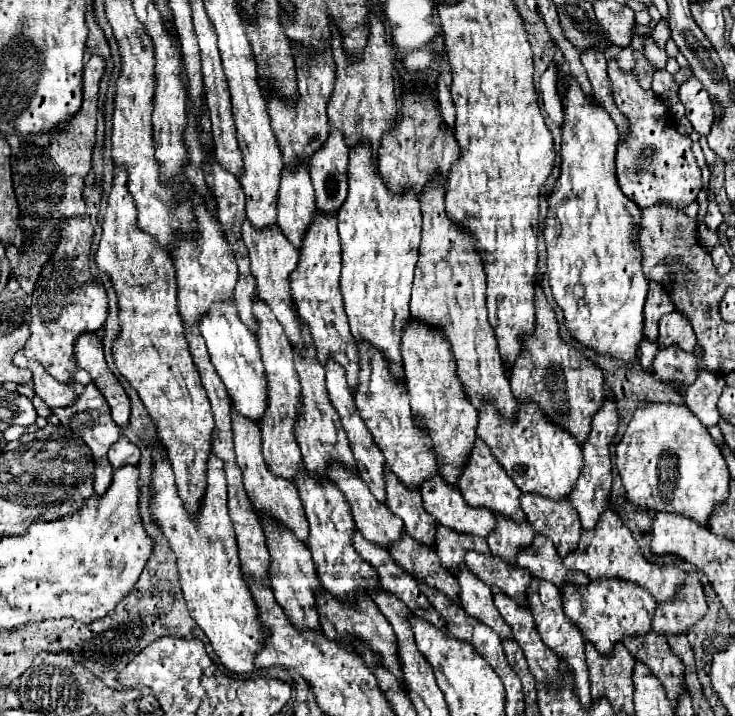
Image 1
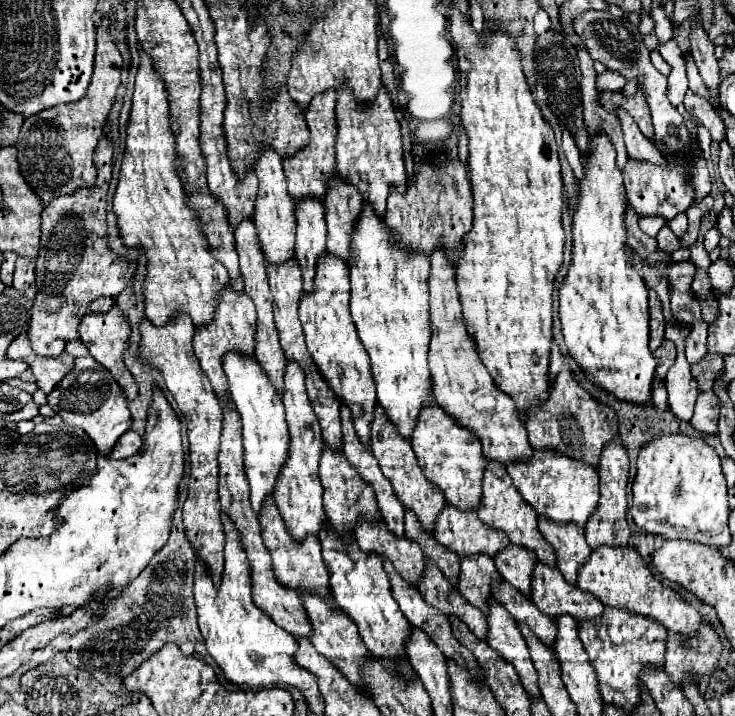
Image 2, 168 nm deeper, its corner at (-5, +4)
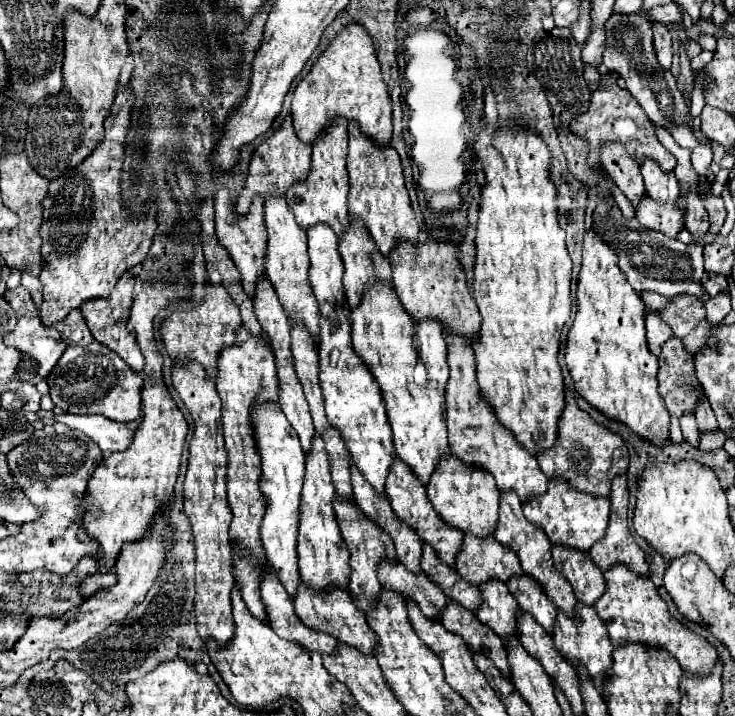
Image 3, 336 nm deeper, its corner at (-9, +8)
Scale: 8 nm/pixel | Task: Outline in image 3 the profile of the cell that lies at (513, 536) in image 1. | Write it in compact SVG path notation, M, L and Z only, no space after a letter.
M521 576L521 578L511 578L507 582L507 588L515 596L519 608L523 612L529 612L535 618L535 622L539 622L549 634L553 634L557 610L551 604L551 600L547 600L547 596L539 588L539 584L535 580L531 580L529 576Z

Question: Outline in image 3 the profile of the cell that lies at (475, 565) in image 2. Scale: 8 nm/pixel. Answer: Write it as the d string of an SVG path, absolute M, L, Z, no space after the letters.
M491 580L489 584L479 586L479 590L483 594L483 608L479 610L477 618L505 642L513 636L519 636L517 630L519 606L515 604L515 598L507 590L507 586L499 580Z

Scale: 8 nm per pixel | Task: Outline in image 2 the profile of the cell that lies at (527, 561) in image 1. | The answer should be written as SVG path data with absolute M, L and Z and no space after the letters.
M535 562L535 572L531 574L531 598L541 608L541 612L557 618L559 614L571 614L573 618L589 620L603 614L603 604L587 592L579 592L577 586L567 584L557 566Z

